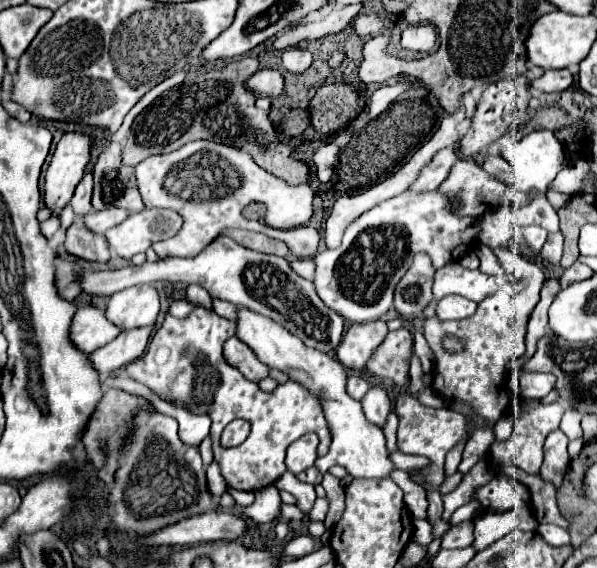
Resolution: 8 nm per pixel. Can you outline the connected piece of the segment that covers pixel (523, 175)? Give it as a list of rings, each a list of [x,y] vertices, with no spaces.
[[[509,126],[509,130],[499,140],[500,154],[491,156],[501,156],[507,160],[507,164],[511,164],[511,172],[513,172],[513,188],[519,192],[527,192],[529,188],[539,188],[539,190],[547,190],[547,184],[551,184],[555,180],[555,176],[569,164],[567,152],[563,148],[563,144],[555,138],[553,132],[549,130],[537,130],[520,138],[520,127],[514,128]]]

